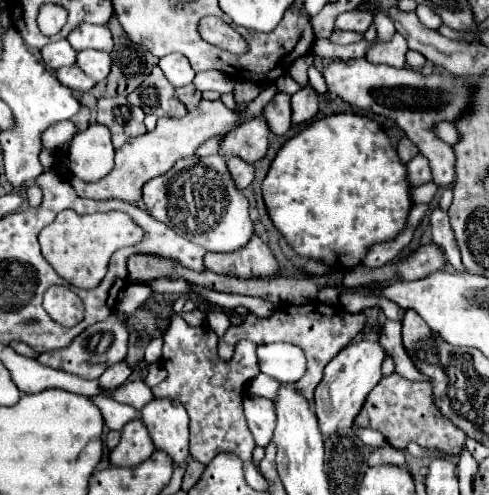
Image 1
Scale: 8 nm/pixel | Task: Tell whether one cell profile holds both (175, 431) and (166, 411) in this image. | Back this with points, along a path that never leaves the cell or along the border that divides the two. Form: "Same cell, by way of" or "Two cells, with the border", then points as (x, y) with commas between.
Same cell, by way of (170, 421)

